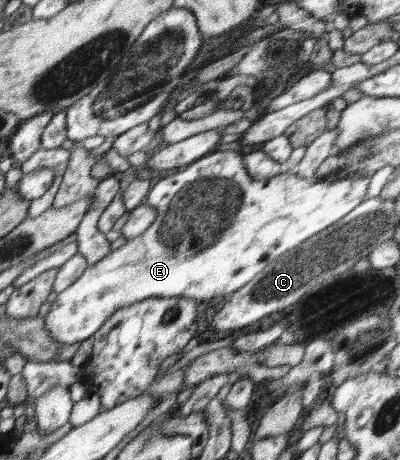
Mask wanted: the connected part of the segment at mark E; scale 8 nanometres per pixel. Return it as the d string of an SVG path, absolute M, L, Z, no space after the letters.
M239 148L235 150L212 151L211 154L204 155L201 159L195 160L185 168L179 169L169 174L163 174L155 180L155 184L146 195L144 204L149 205L155 212L157 212L157 219L149 229L140 237L127 240L120 248L115 248L112 254L103 258L101 261L88 266L88 269L77 278L71 286L67 287L65 291L61 291L57 295L56 300L51 306L46 308L47 314L44 317L45 328L49 330L49 334L62 344L72 344L78 341L83 341L88 337L92 337L121 307L130 307L134 303L143 301L149 298L180 298L187 297L187 299L194 299L200 304L207 303L212 297L223 295L225 299L230 297L232 293L240 290L241 287L247 286L249 282L263 269L267 269L269 265L283 257L289 250L294 250L302 241L313 237L316 233L324 231L326 227L337 223L342 217L348 215L353 209L356 209L365 201L367 195L367 187L369 187L369 176L359 177L341 177L341 179L325 179L301 178L293 170L281 171L275 176L266 180L258 180L248 174L247 164L244 162L245 153Z

